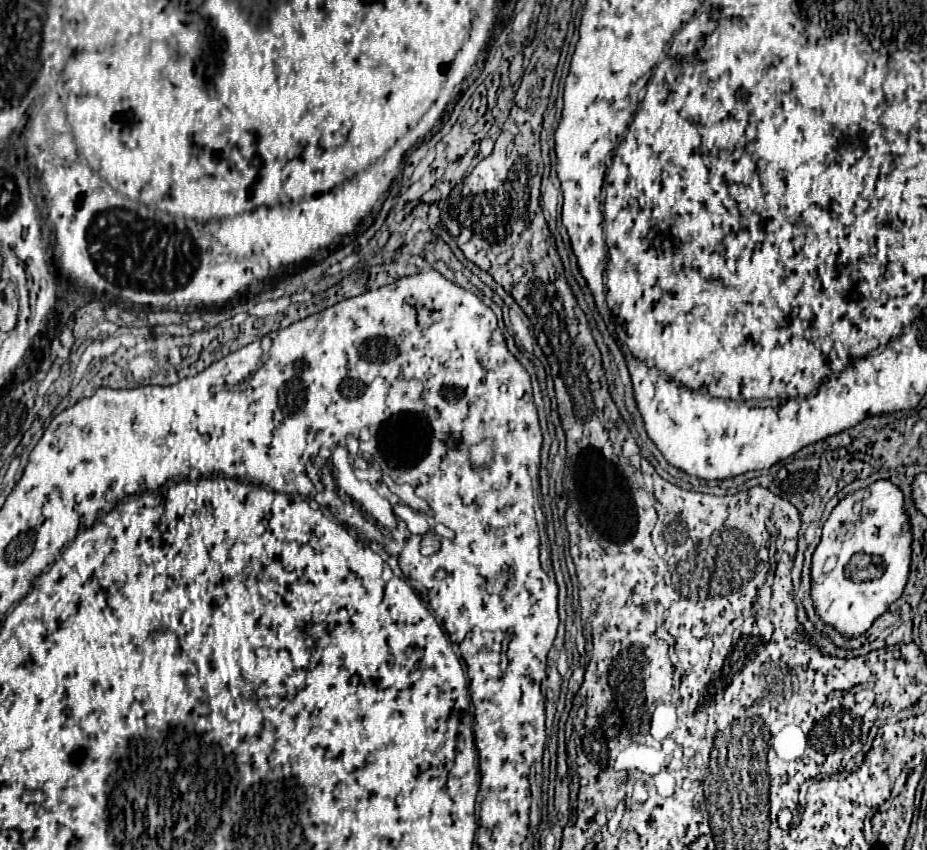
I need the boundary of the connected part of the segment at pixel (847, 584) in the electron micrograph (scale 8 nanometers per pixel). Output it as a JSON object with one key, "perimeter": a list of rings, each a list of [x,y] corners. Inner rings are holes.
{"perimeter":[[[877,480],[867,488],[861,488],[849,496],[845,496],[829,514],[827,522],[823,524],[823,536],[821,544],[813,552],[811,560],[811,598],[815,604],[815,614],[829,626],[833,626],[841,636],[845,638],[859,638],[863,636],[871,624],[903,594],[907,574],[909,574],[909,560],[911,560],[911,526],[909,518],[903,510],[903,494],[901,490],[889,482],[889,480]],[[853,554],[869,554],[879,556],[883,562],[883,572],[871,572],[867,580],[853,582],[847,576],[843,576],[843,570]]]}

